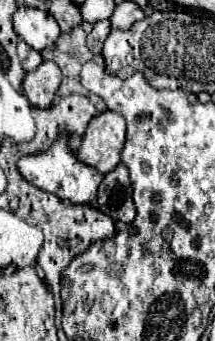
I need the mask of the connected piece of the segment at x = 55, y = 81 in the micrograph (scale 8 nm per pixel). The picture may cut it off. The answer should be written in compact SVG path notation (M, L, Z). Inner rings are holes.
M43 61L35 71L29 71L25 75L23 93L33 107L49 107L59 83L61 69L51 61Z

